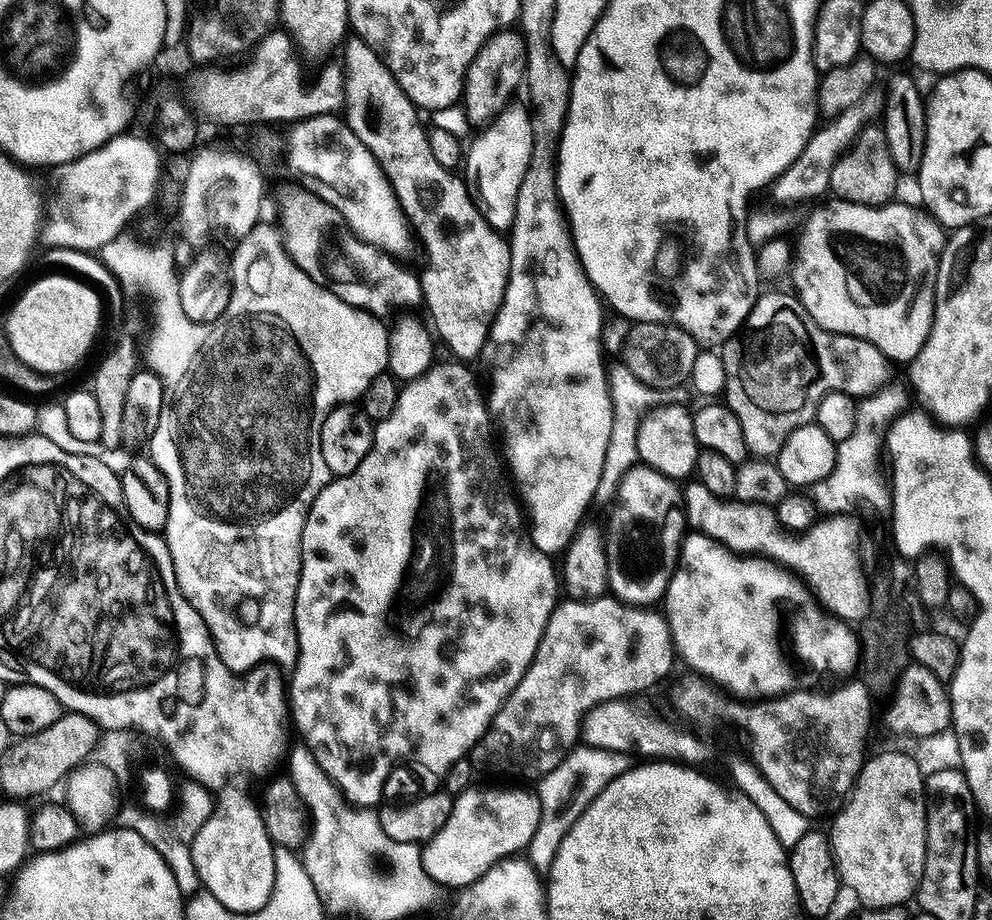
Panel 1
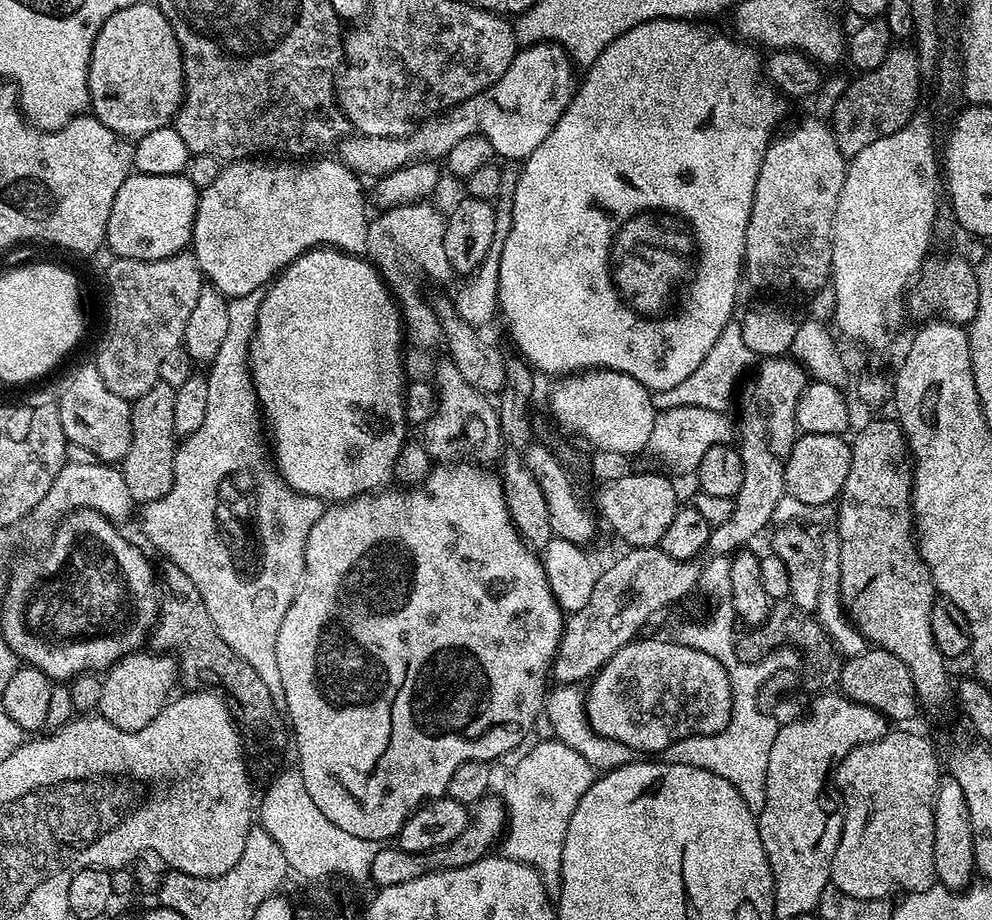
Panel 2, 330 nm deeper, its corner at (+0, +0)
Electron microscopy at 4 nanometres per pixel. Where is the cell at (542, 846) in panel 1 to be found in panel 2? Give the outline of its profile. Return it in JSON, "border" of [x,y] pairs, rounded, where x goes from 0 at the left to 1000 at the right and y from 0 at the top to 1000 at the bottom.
{"border":[[[551,802],[540,809],[520,832],[508,852],[506,868],[512,880],[512,895],[506,910],[507,929],[515,935],[534,941],[544,951],[550,963],[550,972],[560,976],[565,973],[567,959],[567,920],[571,920],[571,898],[587,872],[587,863],[595,859],[601,849],[602,836],[575,815],[566,804]]]}

